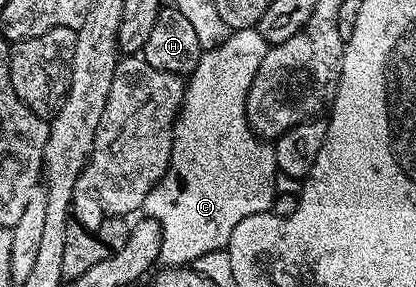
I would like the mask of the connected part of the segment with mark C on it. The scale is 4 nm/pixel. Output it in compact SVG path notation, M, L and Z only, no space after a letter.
M259 29L232 30L223 43L203 51L197 68L186 79L183 109L175 119L175 131L171 134L167 174L151 189L149 196L145 196L142 204L146 217L161 224L159 262L164 267L191 266L206 254L226 251L233 228L237 228L245 216L266 214L274 207L277 193L275 151L270 141L260 138L251 129L247 119L249 88L268 49Z

